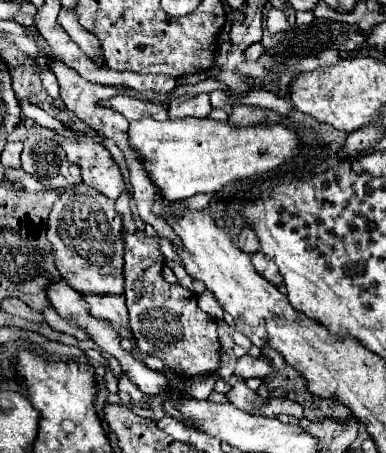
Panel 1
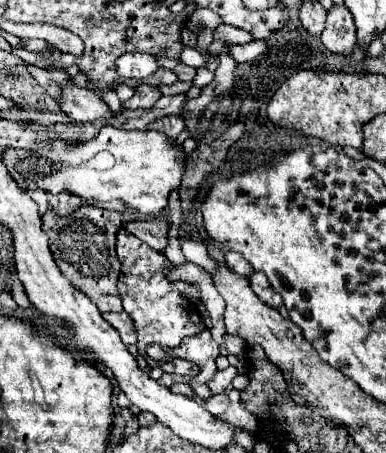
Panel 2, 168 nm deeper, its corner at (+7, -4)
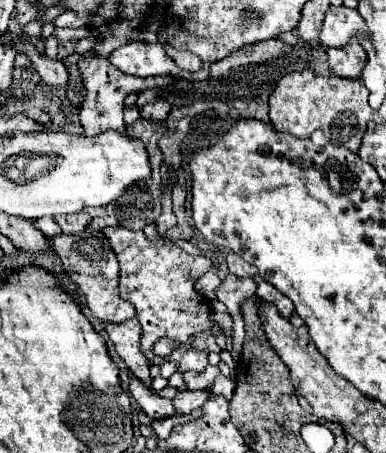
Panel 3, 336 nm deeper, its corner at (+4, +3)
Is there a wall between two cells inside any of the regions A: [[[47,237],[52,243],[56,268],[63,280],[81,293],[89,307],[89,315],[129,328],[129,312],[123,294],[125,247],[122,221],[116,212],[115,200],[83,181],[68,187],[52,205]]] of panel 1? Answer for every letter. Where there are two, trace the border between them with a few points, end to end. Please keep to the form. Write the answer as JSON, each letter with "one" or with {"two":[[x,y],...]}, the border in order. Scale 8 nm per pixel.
{"A":{"two":[[81,293],[102,294],[122,294]]}}

